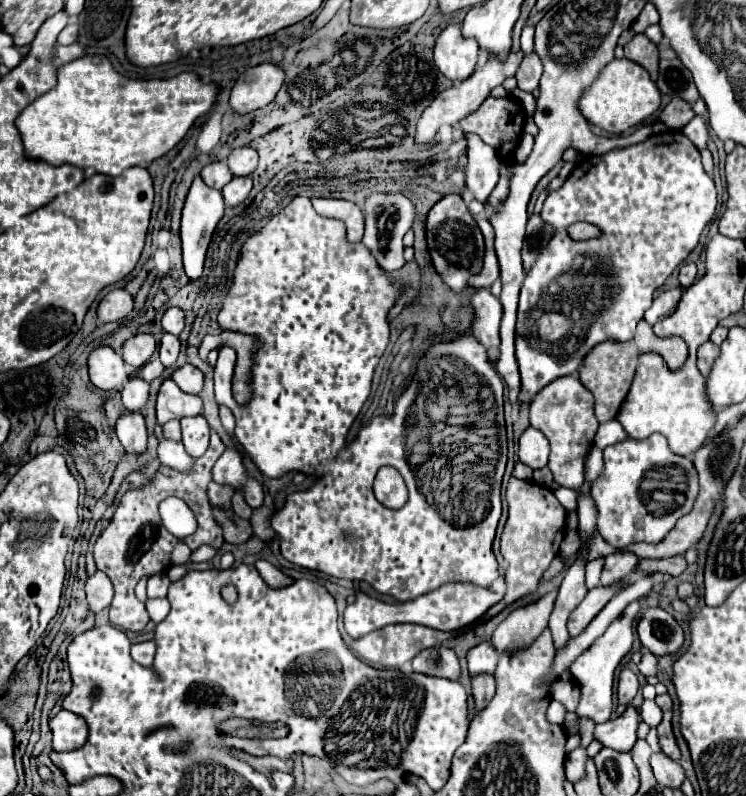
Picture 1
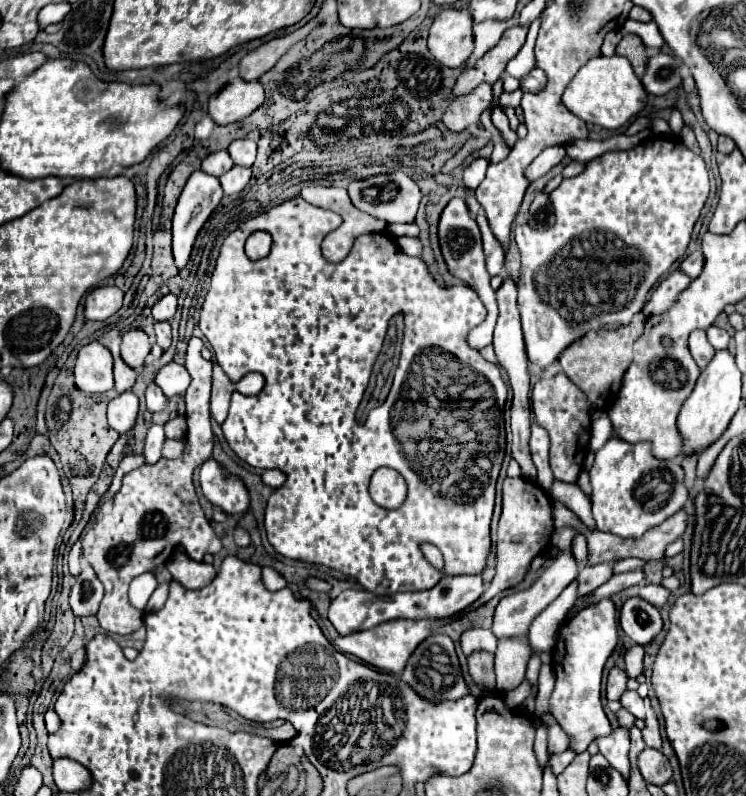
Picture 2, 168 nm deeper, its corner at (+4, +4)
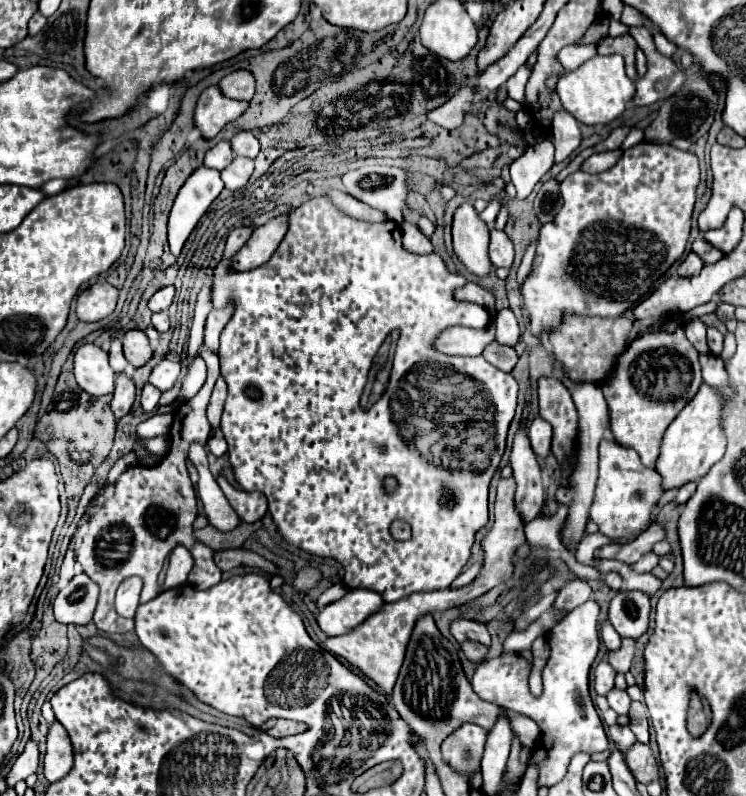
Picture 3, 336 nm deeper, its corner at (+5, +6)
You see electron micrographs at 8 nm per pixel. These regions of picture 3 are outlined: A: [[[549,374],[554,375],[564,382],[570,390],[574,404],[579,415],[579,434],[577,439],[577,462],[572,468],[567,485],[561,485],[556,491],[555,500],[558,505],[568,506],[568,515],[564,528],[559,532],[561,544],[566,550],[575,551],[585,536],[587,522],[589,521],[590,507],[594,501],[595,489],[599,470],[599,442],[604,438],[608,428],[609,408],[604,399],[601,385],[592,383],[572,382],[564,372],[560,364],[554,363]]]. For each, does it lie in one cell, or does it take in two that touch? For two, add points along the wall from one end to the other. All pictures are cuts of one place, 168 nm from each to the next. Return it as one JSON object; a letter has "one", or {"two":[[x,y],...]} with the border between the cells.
{"A":"one"}

